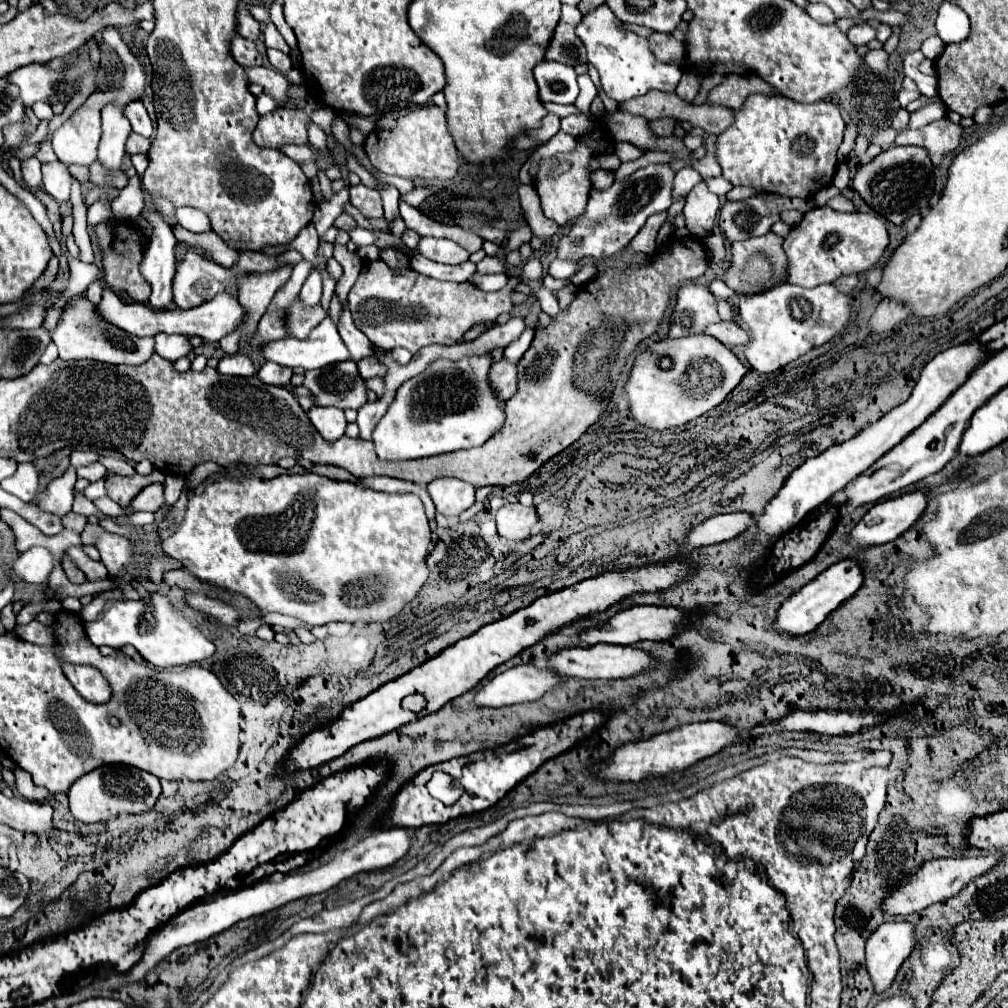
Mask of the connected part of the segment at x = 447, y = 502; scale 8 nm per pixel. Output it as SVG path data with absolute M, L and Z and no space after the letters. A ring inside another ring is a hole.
M442 477L428 485L428 493L436 505L436 511L446 517L458 517L462 511L474 505L474 487L462 479Z

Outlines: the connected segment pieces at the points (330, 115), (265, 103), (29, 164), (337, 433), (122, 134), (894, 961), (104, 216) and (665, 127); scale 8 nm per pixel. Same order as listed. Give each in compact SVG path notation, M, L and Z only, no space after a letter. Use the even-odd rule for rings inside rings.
M319 107L316 111L314 111L312 115L312 120L319 126L324 129L324 132L327 136L331 136L331 125L332 121L335 118L335 112L330 109L330 107Z
M262 93L262 95L256 99L256 109L258 109L258 115L270 113L270 111L272 111L272 109L276 109L276 107L280 107L280 105L278 105L278 101L276 101L276 99L272 99L272 97L268 97L266 93Z
M30 157L30 159L22 161L22 175L24 175L24 179L26 179L26 183L30 187L38 187L40 185L40 179L42 179L40 167L42 167L42 163L36 157Z
M312 407L308 411L308 417L326 441L336 441L346 431L346 417L338 407Z
M106 105L102 109L102 141L98 147L98 163L108 173L114 173L122 165L126 153L126 139L130 133L130 123L124 117L124 107Z
M888 921L872 933L866 941L866 967L876 993L890 987L896 971L914 947L914 923L910 921Z
M100 201L95 202L87 209L87 223L96 226L104 220L108 220L112 214L111 206L104 205Z
M656 119L650 121L650 127L654 129L656 135L672 135L676 127L676 119Z

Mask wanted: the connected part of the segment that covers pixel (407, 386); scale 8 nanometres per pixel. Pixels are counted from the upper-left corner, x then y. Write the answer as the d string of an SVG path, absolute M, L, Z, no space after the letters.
M492 353L488 355L470 355L462 357L458 361L448 359L436 359L430 363L426 371L416 375L414 379L408 379L394 397L394 403L390 405L388 413L380 419L378 427L372 433L372 441L376 447L376 455L380 459L422 459L432 457L440 453L450 453L458 449L470 449L486 443L498 429L502 427L506 415L504 415L504 399L498 399L498 393L494 387L490 387L490 365L492 365Z

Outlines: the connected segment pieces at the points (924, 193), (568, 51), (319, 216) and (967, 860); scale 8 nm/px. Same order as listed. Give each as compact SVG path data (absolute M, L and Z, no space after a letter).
M896 147L882 151L876 159L862 165L856 173L852 187L860 193L868 207L878 215L886 217L894 225L902 225L910 213L918 211L918 205L926 203L934 189L934 165L928 157L928 151L922 147Z
M562 5L562 17L556 25L552 41L546 51L546 61L558 61L564 65L582 65L586 63L586 47L576 35L576 27L582 21L578 7Z
M344 185L342 191L334 193L334 197L330 201L324 201L324 203L318 203L316 209L314 209L314 219L312 223L316 225L318 233L322 235L328 227L332 227L332 223L336 221L336 217L340 215L344 203L348 201L348 185Z
M990 851L988 855L980 855L980 857L958 857L958 859L936 859L936 861L928 861L920 867L918 875L912 877L910 883L902 885L900 889L896 889L884 903L882 903L882 911L896 917L896 915L908 915L908 913L916 913L926 909L932 903L950 899L954 895L958 895L958 891L962 891L968 883L972 883L974 879L982 877L986 871L990 871L994 865L1000 863L1000 859L1004 857L1002 851Z

